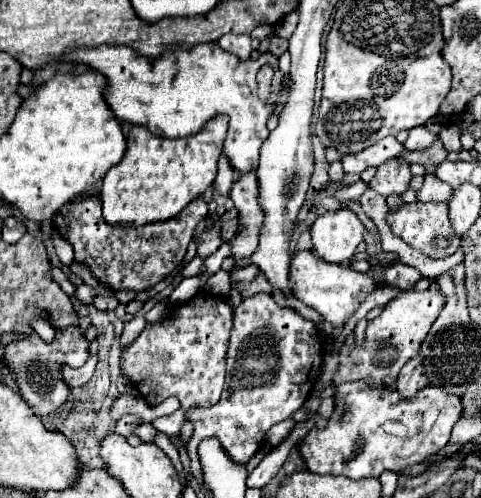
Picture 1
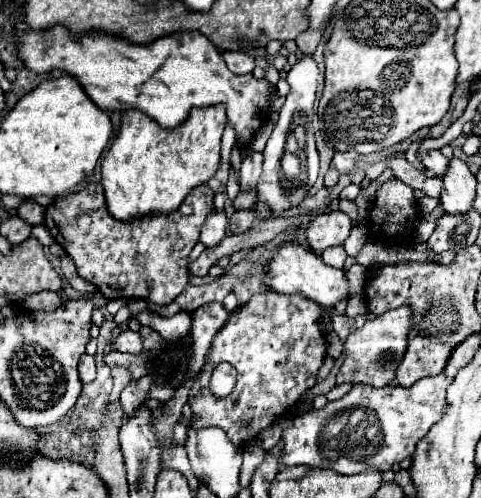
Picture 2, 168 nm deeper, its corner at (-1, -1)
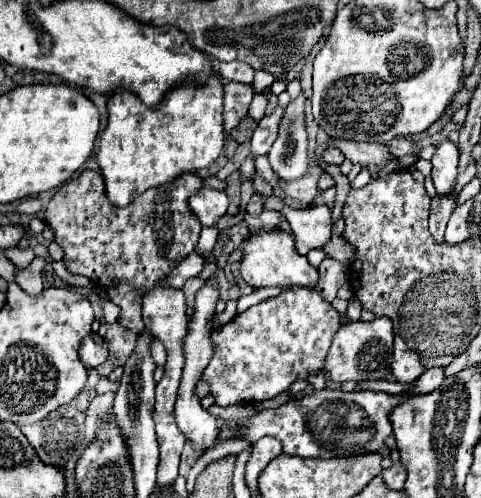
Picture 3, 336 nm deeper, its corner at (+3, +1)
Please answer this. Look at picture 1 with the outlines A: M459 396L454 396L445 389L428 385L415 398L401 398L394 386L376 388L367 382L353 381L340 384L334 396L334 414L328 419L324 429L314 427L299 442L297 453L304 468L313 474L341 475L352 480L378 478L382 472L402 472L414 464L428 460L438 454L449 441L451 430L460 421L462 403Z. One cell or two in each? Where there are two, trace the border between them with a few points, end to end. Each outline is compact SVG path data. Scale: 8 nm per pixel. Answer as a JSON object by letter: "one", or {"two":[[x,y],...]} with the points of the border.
{"A":"one"}

